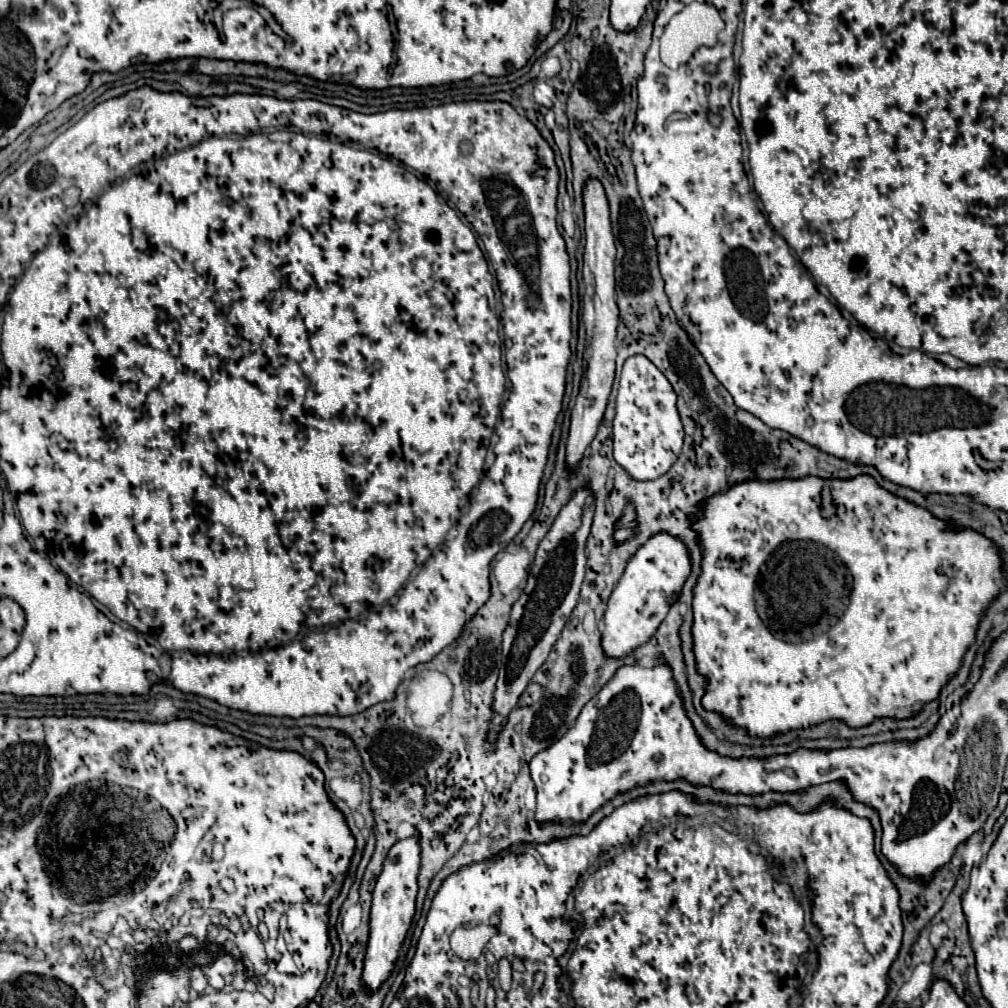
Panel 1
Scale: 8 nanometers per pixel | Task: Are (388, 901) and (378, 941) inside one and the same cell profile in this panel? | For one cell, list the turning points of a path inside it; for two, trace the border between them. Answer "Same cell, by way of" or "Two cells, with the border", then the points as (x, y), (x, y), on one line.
Same cell, by way of (382, 909)

